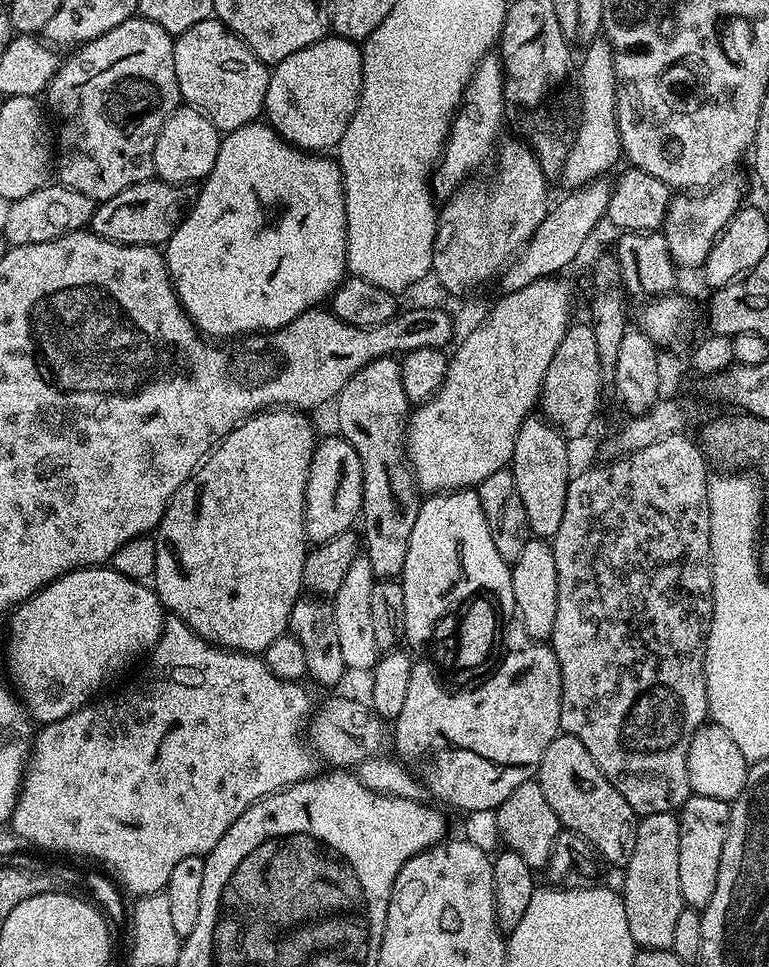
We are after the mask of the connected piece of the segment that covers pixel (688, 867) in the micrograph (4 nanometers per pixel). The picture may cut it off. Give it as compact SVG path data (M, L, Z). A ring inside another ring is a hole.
M695 794L689 795L688 801L678 809L678 886L682 886L682 898L689 908L702 910L708 905L710 898L714 898L714 886L718 886L722 846L728 833L729 815L729 801Z

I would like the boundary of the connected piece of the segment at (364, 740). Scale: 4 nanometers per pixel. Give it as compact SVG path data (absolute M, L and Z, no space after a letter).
M336 696L313 711L306 736L322 760L329 760L332 763L329 765L337 769L352 770L370 757L381 755L385 751L384 728L385 721L365 701L363 704L362 701L351 700L348 696Z

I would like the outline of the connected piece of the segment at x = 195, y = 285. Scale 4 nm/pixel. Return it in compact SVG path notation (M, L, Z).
M257 122L255 124L247 124L242 126L238 130L227 133L221 139L220 149L218 150L218 158L214 158L214 170L210 170L208 177L203 180L199 185L200 197L196 200L196 205L191 205L190 211L185 215L184 221L176 227L174 234L169 238L167 244L163 245L162 251L164 253L164 261L168 267L168 273L172 279L172 285L174 290L178 294L180 304L184 308L184 313L189 316L192 323L196 325L198 331L201 332L205 337L208 338L220 338L216 336L232 336L228 338L240 338L245 334L255 334L257 332L273 332L276 328L286 326L290 322L294 322L294 318L301 316L303 312L311 312L317 306L329 299L332 293L336 291L336 287L339 286L346 279L346 273L348 272L348 255L346 254L346 198L344 197L344 183L342 182L342 174L340 173L339 163L335 159L331 160L331 155L328 154L317 154L314 152L302 152L299 148L294 147L292 144L288 144L279 136L276 131L272 128L271 124L267 122Z

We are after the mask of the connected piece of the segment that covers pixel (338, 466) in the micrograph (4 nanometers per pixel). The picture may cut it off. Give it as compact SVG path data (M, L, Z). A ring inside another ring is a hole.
M333 434L329 440L321 439L310 458L308 477L306 478L306 502L304 503L304 521L306 534L313 545L325 544L330 538L349 531L352 523L361 519L362 506L362 462L360 455L350 446L350 442L339 434Z

